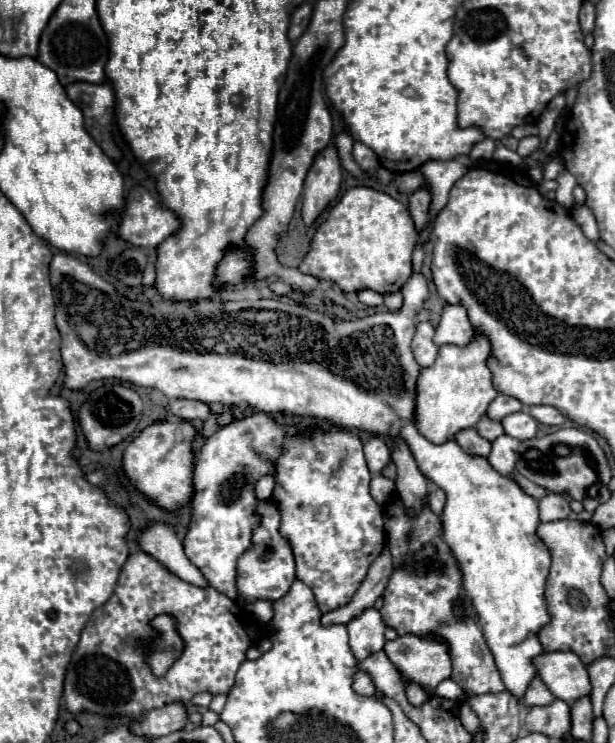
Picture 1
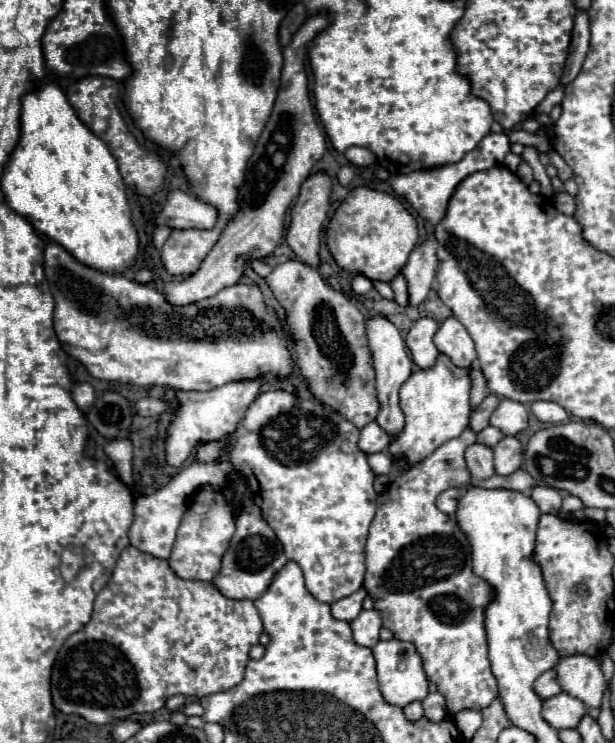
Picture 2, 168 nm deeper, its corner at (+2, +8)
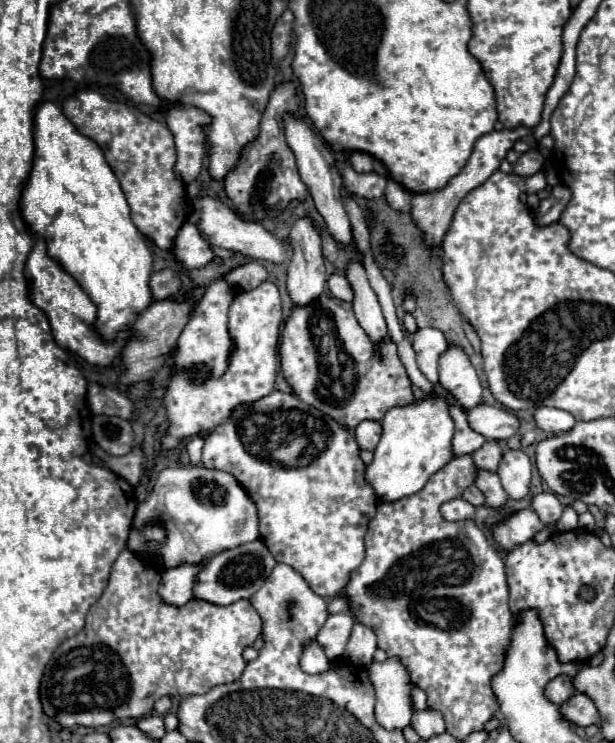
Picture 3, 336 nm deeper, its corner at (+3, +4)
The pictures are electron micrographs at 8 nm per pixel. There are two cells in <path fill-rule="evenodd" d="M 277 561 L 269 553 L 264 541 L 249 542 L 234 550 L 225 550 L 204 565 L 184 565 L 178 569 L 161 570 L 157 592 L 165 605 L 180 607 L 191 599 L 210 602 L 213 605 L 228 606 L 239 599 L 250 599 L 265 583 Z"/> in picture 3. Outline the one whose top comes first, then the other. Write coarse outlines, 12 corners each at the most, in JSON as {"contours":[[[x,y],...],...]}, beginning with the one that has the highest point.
{"contours":[[[262,539],[204,563],[192,599],[250,599],[276,564]],[[203,565],[161,570],[157,592],[165,605],[180,607],[193,596]]]}

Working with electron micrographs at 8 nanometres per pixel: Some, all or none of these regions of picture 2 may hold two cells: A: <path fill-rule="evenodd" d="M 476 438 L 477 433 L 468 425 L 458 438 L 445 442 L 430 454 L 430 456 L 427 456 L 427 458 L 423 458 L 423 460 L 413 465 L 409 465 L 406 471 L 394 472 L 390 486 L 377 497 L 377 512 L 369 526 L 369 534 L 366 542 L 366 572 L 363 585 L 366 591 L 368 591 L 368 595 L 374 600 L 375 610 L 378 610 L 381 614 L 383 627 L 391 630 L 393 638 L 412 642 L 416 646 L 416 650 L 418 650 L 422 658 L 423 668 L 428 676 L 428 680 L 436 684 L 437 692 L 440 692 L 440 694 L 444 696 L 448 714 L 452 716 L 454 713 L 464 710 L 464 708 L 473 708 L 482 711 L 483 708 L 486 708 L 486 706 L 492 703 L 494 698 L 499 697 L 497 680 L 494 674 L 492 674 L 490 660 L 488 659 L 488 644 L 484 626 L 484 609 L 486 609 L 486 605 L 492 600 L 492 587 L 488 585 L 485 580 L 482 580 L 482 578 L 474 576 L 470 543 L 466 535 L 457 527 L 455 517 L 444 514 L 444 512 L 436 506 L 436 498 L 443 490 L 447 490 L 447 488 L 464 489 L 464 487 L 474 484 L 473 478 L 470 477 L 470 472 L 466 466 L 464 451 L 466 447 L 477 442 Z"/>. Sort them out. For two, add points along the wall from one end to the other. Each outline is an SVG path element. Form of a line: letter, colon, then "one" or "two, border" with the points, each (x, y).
A: one

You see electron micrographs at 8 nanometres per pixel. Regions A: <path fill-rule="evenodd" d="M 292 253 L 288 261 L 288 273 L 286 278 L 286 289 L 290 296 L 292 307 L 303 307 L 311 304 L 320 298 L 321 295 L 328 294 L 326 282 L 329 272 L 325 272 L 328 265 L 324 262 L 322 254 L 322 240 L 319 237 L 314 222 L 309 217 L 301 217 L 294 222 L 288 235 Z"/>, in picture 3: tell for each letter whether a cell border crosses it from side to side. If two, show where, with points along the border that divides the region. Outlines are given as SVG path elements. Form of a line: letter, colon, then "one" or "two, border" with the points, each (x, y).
A: one

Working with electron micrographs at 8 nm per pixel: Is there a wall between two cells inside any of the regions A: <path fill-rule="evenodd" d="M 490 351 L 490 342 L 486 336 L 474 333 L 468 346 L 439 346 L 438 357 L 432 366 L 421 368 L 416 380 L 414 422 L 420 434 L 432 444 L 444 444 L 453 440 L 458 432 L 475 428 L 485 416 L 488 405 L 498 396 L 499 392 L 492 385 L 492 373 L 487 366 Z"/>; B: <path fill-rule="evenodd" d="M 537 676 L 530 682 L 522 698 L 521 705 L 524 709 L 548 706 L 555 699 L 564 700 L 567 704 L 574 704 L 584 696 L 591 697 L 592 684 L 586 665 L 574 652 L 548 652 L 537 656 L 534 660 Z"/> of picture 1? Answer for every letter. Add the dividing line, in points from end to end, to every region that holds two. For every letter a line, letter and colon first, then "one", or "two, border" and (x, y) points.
A: one
B: two, border (537, 676), (547, 687), (555, 698)

